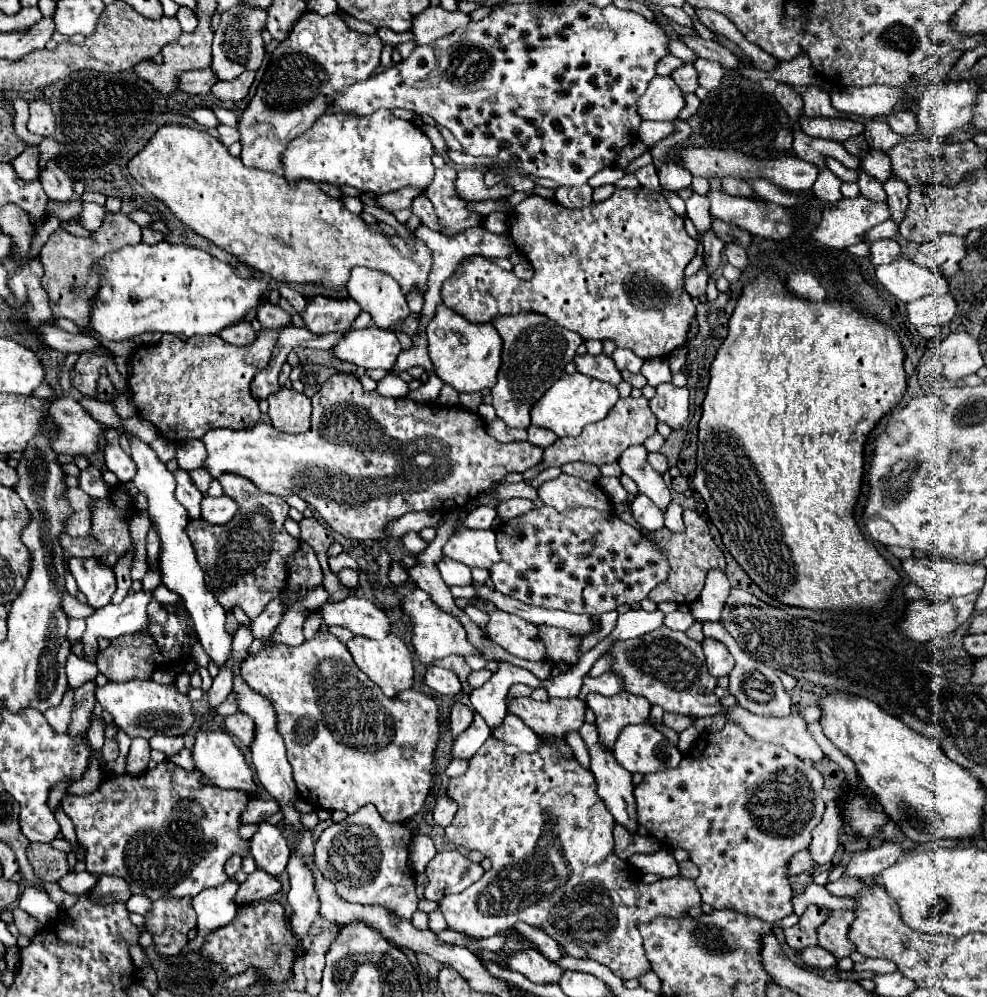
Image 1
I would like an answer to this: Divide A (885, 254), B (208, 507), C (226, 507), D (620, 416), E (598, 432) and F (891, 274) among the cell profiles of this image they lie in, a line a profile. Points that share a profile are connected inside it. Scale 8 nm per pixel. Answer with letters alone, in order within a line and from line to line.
A
B C
D E
F

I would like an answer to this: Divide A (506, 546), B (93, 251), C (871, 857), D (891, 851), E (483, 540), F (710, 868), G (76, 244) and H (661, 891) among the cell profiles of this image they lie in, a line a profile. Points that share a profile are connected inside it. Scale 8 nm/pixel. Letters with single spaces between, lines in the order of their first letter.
A
B G
C D
E
F
H

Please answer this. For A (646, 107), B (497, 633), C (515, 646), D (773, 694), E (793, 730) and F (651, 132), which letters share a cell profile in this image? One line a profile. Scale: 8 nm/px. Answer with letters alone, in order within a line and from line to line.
A
B C
D
E
F

